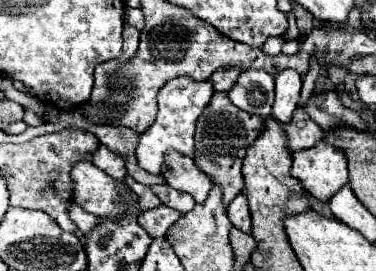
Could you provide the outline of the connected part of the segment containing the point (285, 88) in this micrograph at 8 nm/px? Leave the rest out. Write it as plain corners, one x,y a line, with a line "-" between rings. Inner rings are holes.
284,69
276,75
276,101
272,115
280,123
288,123
288,119
292,119
292,111
296,109
300,97
300,87
302,77
294,69

